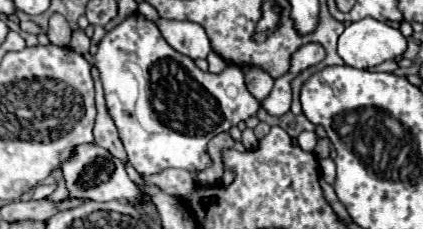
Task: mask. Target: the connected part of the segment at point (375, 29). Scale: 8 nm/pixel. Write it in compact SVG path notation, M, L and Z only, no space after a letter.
M365 18L345 26L337 42L337 54L347 66L371 68L401 56L407 48L405 36L379 20Z

